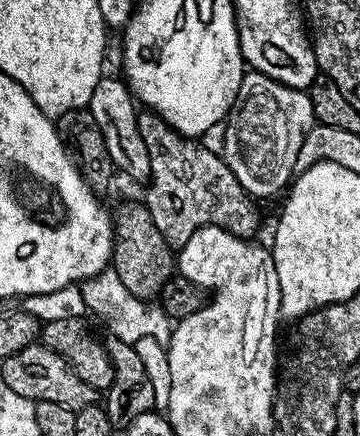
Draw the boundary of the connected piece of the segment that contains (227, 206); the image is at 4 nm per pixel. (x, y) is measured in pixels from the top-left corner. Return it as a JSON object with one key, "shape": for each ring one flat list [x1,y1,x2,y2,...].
{"shape":[[144,111,137,116,138,131,150,157,150,177,146,182,148,194,143,204,154,219,154,227,162,231,162,239,173,247,185,245,198,231,207,225,225,229,245,239,255,238,260,217,256,214,253,198,238,183,234,171,225,163,223,156,203,145,203,140,185,137,172,129,158,114]]}

